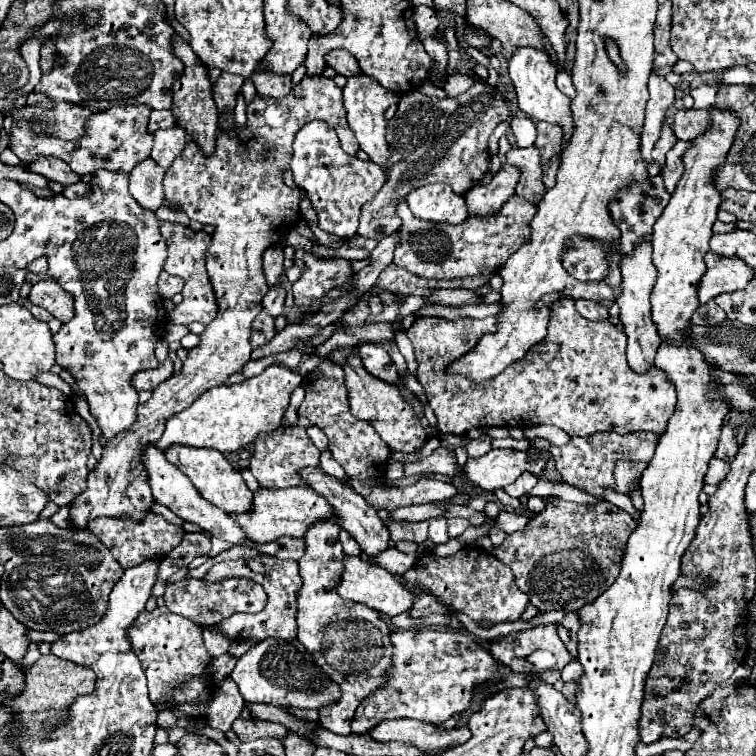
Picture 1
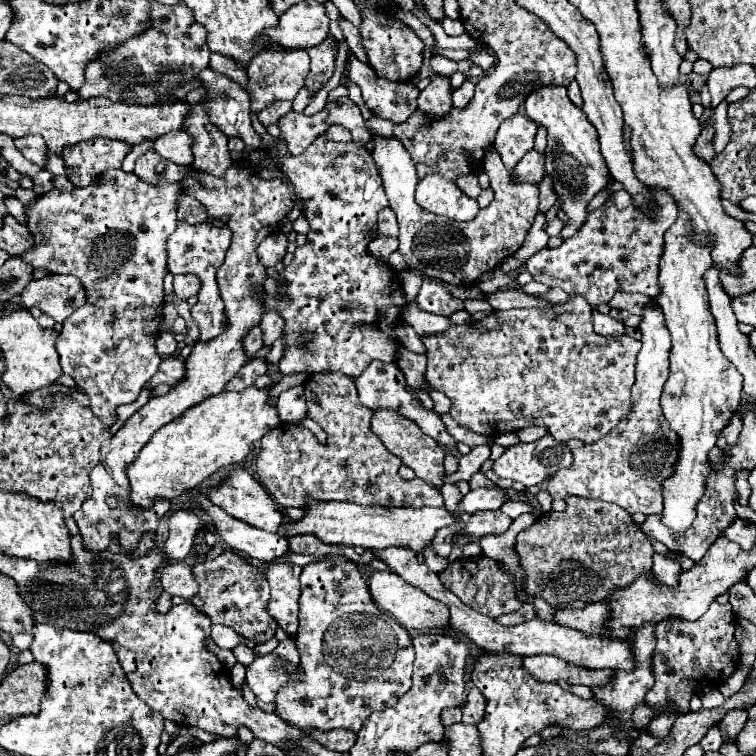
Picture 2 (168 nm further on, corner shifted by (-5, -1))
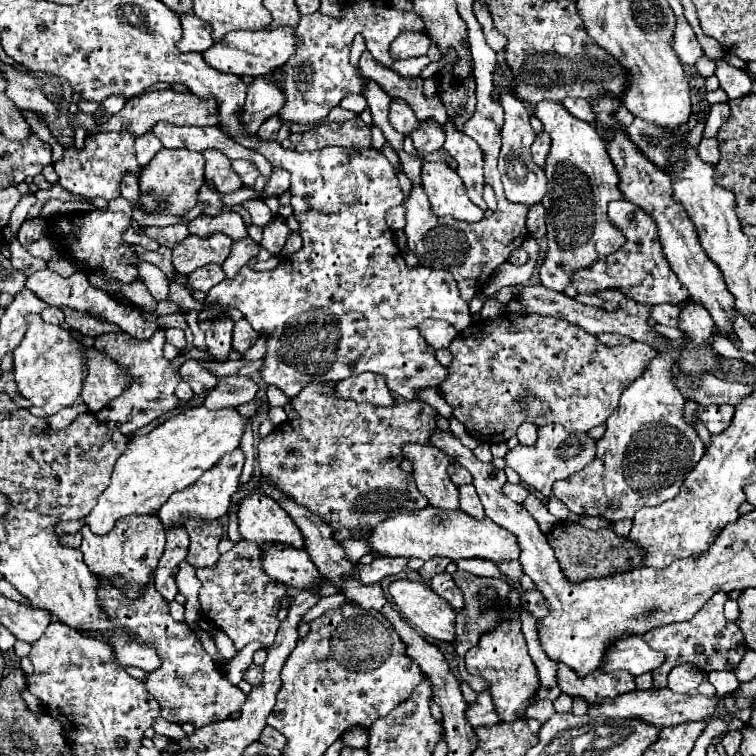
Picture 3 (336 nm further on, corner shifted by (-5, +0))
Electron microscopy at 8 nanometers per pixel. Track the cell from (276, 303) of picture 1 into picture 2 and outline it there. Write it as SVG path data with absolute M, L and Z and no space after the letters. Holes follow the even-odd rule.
M265 312L261 322L259 322L259 328L263 330L263 346L271 346L283 332L283 318L277 314L277 312Z

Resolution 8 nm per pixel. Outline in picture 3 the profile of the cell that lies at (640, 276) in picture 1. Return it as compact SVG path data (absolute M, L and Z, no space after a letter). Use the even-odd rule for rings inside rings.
M659 351L649 361L643 375L623 391L619 409L615 409L615 413L607 419L607 431L603 433L595 447L595 461L591 461L579 473L573 473L571 477L557 481L553 485L553 495L559 497L569 507L569 511L603 517L607 521L617 521L633 517L635 511L639 511L641 507L661 505L663 501L669 501L679 493L683 479L703 457L705 447L695 429L691 429L681 417L685 399L675 385L673 363L675 363L673 357L665 351Z

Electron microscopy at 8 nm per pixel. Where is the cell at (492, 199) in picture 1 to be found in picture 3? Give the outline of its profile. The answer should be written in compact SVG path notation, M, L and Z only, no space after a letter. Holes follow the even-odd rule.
M539 133L535 143L531 145L531 155L533 155L533 161L543 167L545 165L545 159L547 159L547 153L549 153L549 139L545 133Z

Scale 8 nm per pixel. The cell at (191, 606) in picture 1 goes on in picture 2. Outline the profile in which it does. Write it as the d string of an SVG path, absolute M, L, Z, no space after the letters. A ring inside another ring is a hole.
M225 550L215 560L207 560L193 566L193 574L199 582L199 594L191 600L191 604L207 614L213 624L223 624L233 628L239 636L253 640L255 644L263 644L275 636L277 622L267 614L269 602L269 586L263 574L259 574L257 566L251 564L245 556L235 550Z

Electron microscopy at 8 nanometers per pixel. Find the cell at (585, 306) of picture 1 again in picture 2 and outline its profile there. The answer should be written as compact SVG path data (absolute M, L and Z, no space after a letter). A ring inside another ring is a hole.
M593 310L593 324L595 324L595 332L601 336L611 336L611 338L619 338L625 334L625 326L611 318L609 314L601 314L597 310Z

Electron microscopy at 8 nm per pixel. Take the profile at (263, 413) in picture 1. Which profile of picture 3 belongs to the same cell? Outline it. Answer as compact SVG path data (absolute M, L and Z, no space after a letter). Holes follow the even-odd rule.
M199 405L171 417L147 435L133 437L127 451L117 459L111 483L105 493L101 493L93 511L79 521L61 521L57 531L61 535L77 533L81 525L89 525L91 529L103 529L103 533L109 533L121 517L157 513L175 491L193 485L205 471L215 467L223 455L233 453L239 447L249 421L251 417L241 415L235 407L211 411L205 405Z

